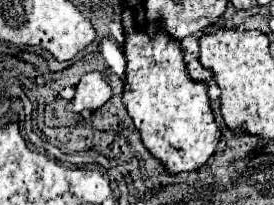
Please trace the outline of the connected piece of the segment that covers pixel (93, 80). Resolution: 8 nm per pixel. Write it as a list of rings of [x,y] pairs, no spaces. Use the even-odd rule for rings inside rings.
[[[100,72],[84,74],[76,86],[72,110],[76,114],[80,114],[82,110],[96,112],[110,100],[110,96],[112,96],[112,88],[108,86],[108,82],[102,78]]]

